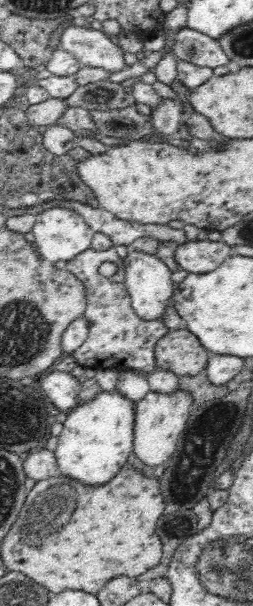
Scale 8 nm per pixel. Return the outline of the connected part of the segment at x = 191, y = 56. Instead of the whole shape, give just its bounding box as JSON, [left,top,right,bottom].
[173,27,231,69]

